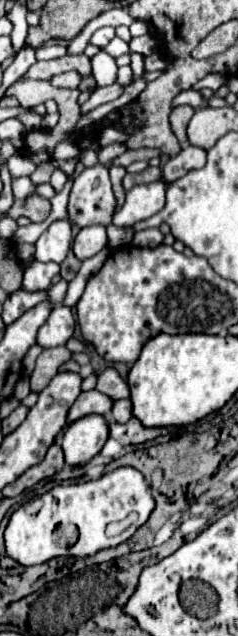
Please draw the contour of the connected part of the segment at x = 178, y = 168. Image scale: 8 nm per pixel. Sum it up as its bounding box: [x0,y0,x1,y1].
[163,146,207,182]

